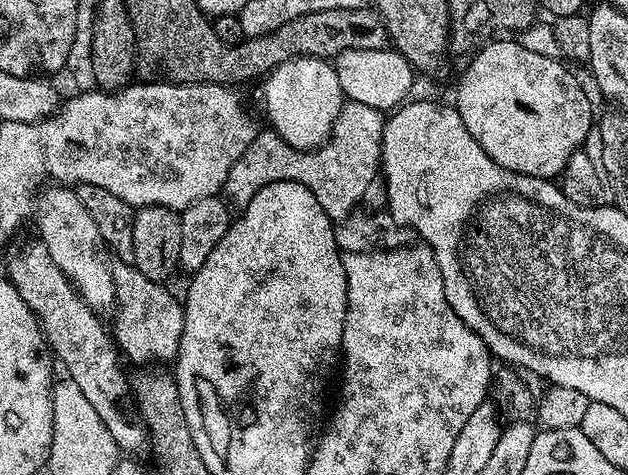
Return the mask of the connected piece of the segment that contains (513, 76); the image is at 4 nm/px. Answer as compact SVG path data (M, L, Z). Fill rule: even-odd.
M518 39L491 40L481 46L469 61L470 66L458 81L456 108L460 119L464 119L464 127L468 127L480 147L484 147L486 154L500 163L500 167L513 173L547 179L561 175L568 159L587 144L589 133L592 133L590 97L582 94L580 86L574 85L574 77L565 69L566 65L559 58L546 58L528 51Z

